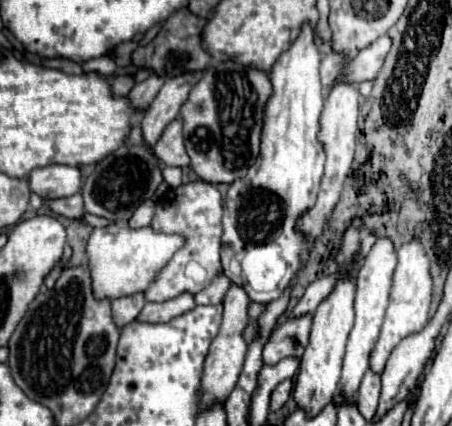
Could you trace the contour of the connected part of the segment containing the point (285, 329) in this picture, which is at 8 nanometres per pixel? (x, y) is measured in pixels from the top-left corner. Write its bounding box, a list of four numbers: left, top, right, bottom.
[263,315,311,365]

